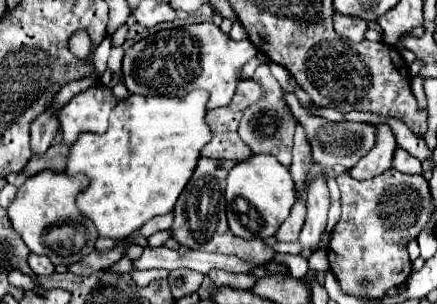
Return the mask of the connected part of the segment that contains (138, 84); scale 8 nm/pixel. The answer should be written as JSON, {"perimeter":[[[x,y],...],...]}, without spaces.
{"perimeter":[[[213,23],[183,25],[177,29],[163,29],[151,35],[149,41],[139,41],[125,49],[123,83],[129,93],[177,97],[193,89],[209,91],[209,109],[231,103],[235,87],[241,79],[241,67],[259,53],[257,47],[245,41],[233,41]]]}

